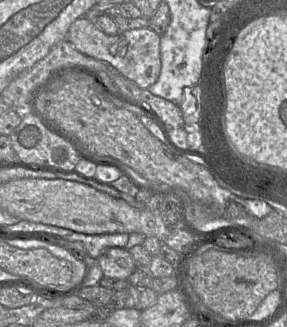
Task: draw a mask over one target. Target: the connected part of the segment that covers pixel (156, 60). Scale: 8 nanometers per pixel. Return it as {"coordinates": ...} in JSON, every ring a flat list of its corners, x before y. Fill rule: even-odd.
{"coordinates":[[82,16,71,24,67,40,79,52,109,63,141,88,148,89,159,78,161,72,160,35,150,27,131,29,112,36,100,30,94,20]]}

